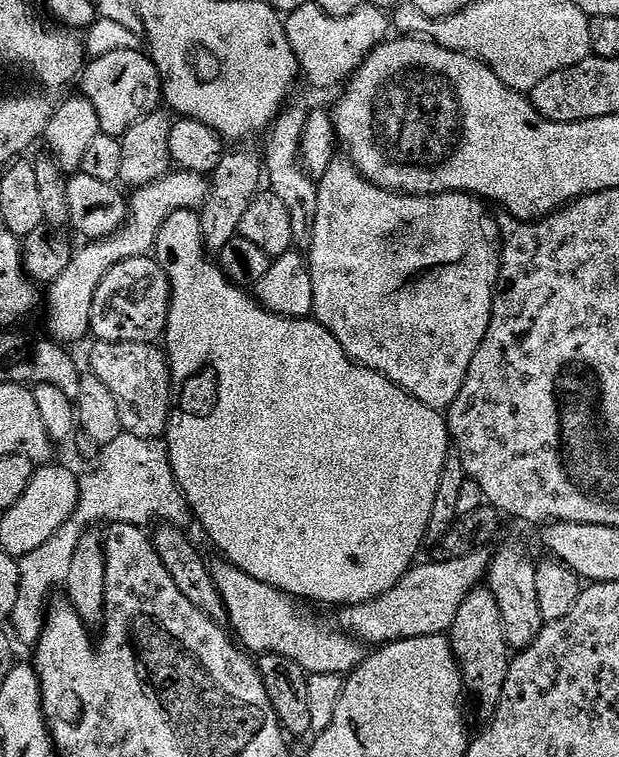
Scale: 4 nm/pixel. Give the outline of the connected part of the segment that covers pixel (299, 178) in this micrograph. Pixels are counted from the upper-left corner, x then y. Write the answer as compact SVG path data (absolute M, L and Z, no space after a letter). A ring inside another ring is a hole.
M307 107L290 108L281 111L279 117L272 121L272 127L267 129L268 142L264 148L262 147L263 171L266 173L267 183L272 183L271 195L276 196L278 202L283 202L290 214L290 223L292 229L294 229L294 238L296 239L295 247L300 250L308 250L312 247L314 221L318 218L318 190L320 185L305 168L304 162L300 158L300 143L302 142L302 134L306 130L309 109Z

